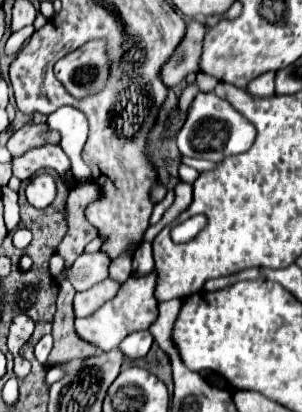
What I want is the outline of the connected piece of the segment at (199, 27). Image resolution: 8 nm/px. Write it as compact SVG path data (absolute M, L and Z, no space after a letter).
M186 20L186 34L174 52L174 58L166 62L160 70L162 82L172 88L180 84L188 72L198 72L198 58L202 52L202 40L206 34L206 26L198 20Z

